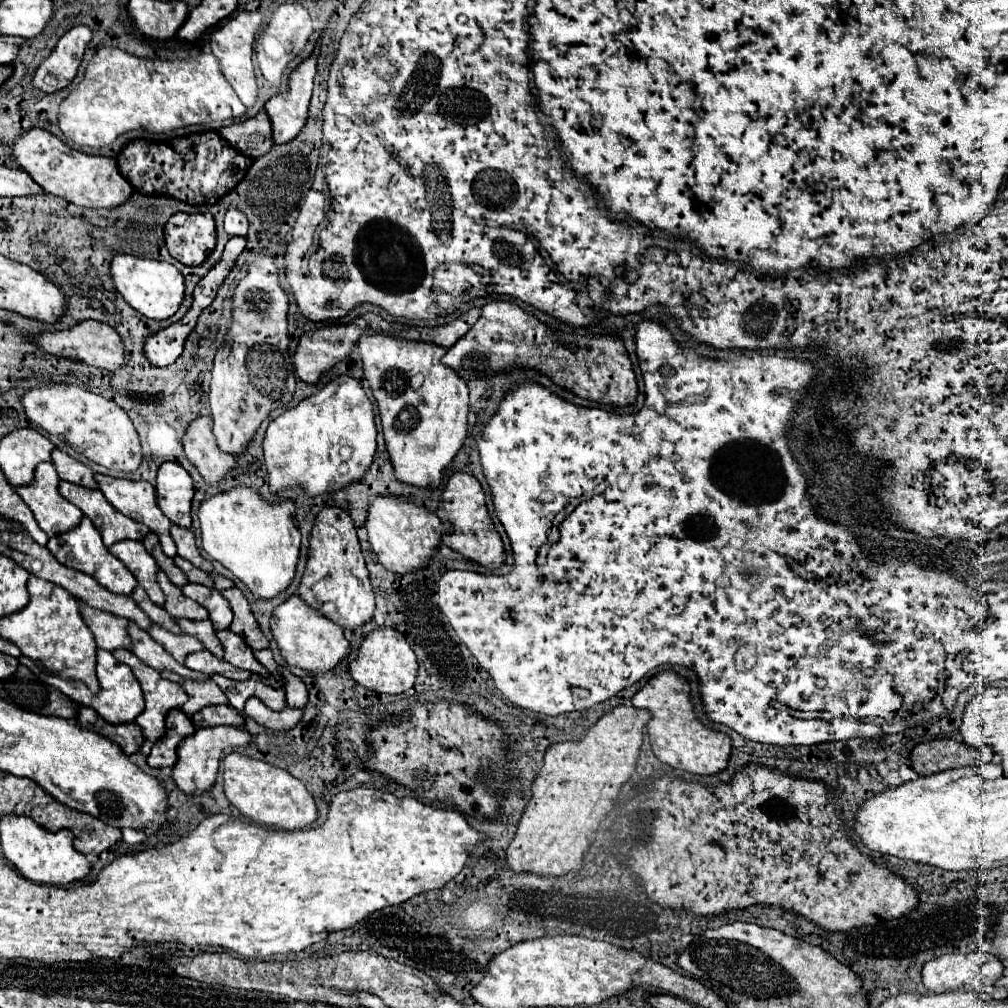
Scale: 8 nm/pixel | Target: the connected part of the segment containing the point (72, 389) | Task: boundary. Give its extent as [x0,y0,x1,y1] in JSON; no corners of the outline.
[23,385,143,473]

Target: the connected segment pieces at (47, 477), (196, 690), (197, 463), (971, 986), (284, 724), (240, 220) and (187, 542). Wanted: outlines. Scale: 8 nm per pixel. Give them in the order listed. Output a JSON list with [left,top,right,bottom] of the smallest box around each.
[[17,463,83,535],[161,671,227,717],[183,417,235,487],[923,953,1003,993],[243,697,303,731],[225,209,249,237],[171,525,213,573]]

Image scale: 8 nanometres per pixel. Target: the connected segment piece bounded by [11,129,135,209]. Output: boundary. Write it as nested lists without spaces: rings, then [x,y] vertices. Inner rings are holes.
[[[29,129],[15,141],[15,145],[11,145],[11,149],[13,159],[31,175],[37,185],[41,185],[47,193],[63,197],[65,201],[71,201],[75,205],[115,209],[117,205],[123,205],[135,191],[133,185],[129,185],[129,181],[119,173],[113,157],[97,157],[75,151],[49,131]]]

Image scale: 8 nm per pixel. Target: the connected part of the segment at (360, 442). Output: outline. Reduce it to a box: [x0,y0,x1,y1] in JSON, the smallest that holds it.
[263,375,377,497]

